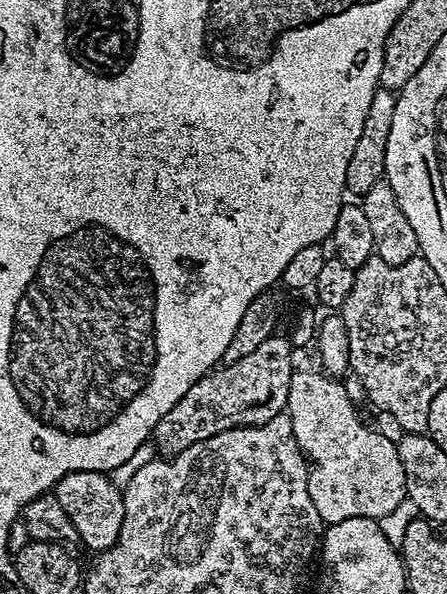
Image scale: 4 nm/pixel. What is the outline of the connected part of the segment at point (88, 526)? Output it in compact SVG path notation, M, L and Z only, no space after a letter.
M70 472L55 484L53 495L57 502L61 502L65 514L69 514L69 522L73 522L82 547L92 548L92 553L98 554L115 545L117 534L121 534L121 522L125 522L125 502L122 491L113 486L110 475L102 472Z

